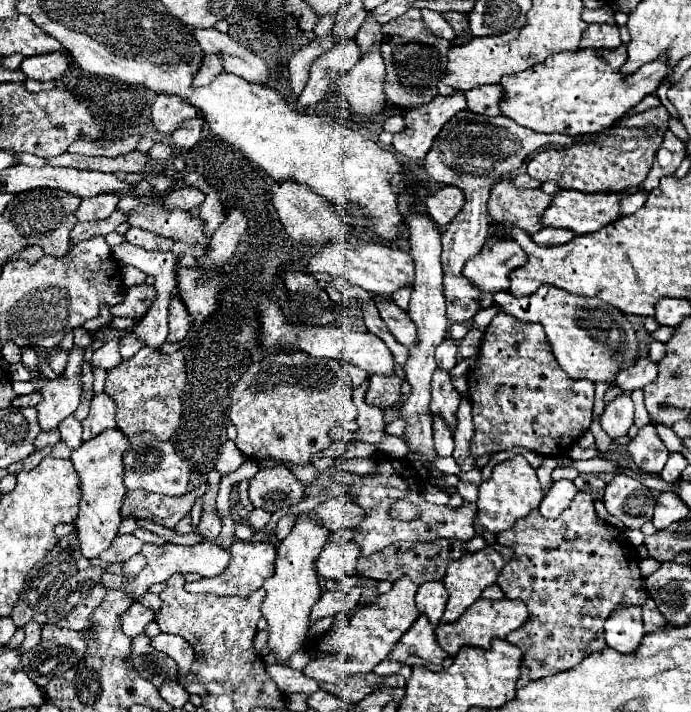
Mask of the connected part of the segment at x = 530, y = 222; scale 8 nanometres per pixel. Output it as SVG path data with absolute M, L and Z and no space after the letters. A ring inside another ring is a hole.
M505 179L491 189L487 209L493 221L511 223L527 235L535 235L543 229L539 215L543 215L551 199L553 195L547 195L541 189L517 189L509 179Z

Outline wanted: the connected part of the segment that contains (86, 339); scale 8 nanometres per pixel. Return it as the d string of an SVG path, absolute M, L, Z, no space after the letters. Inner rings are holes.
M73 329L73 339L75 339L75 345L77 347L81 347L81 349L85 349L85 347L89 347L91 343L93 343L93 335L91 333L87 333L85 329Z

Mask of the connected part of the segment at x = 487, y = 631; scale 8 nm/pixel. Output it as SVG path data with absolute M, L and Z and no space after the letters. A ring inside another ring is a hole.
M479 597L457 621L453 623L441 623L435 627L435 635L437 635L437 643L439 647L449 653L451 657L455 657L459 653L461 647L465 645L475 645L475 647L489 647L493 637L505 639L507 633L519 629L523 623L527 621L527 607L523 605L523 601L519 599L499 599L499 601L491 601L491 599L483 599Z

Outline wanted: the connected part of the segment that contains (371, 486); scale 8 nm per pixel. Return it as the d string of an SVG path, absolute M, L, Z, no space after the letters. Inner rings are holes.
M379 461L379 473L373 477L357 477L353 475L353 501L365 511L365 519L357 527L355 543L361 547L361 555L373 555L383 547L389 547L397 541L433 541L443 537L455 537L461 541L469 541L475 537L475 503L463 503L459 509L451 509L447 505L433 505L421 499L421 485L409 471L409 465L401 461ZM395 497L409 497L419 509L421 517L415 521L397 521L389 517L389 507Z

